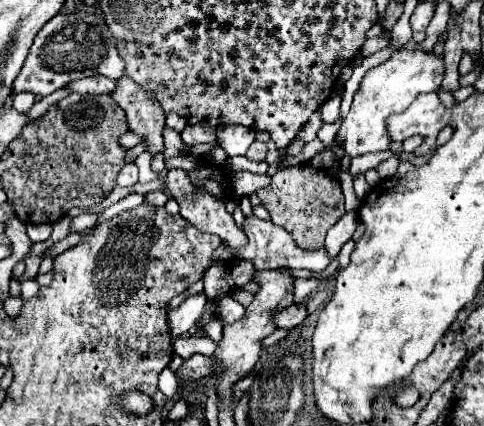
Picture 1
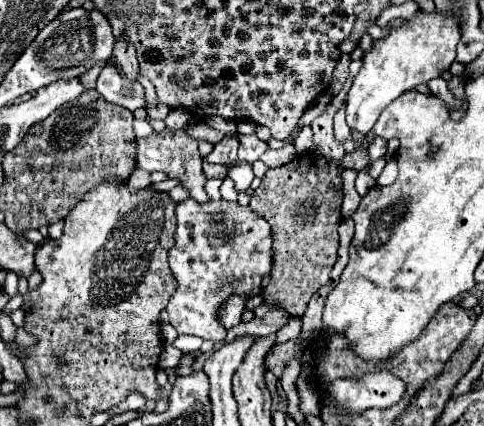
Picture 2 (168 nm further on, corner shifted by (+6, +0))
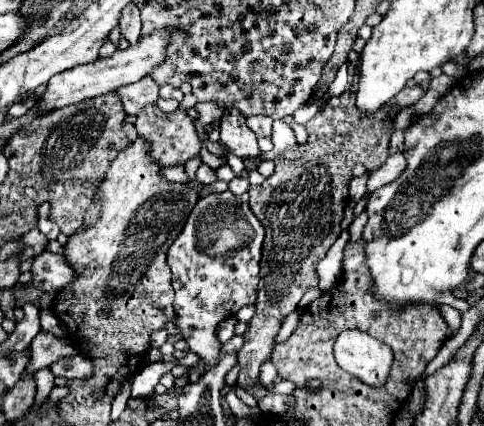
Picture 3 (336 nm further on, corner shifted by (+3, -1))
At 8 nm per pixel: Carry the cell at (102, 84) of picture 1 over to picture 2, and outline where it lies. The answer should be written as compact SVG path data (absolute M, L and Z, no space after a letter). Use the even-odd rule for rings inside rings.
M106 64L102 68L102 72L96 80L96 90L102 94L104 100L108 100L112 104L118 104L122 108L128 108L130 112L146 106L142 84L122 78L116 72L116 66L112 66L112 64Z

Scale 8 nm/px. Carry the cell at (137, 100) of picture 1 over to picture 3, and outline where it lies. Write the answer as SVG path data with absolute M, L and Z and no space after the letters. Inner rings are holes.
M131 1L123 11L121 11L121 19L119 19L119 27L121 27L121 35L125 39L133 43L137 43L137 37L141 37L141 17L139 17L139 7L135 1Z

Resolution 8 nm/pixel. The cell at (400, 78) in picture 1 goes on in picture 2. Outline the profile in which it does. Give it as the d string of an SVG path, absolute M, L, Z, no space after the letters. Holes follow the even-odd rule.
M422 10L400 28L392 28L390 36L376 40L374 48L364 54L364 64L352 82L348 92L346 122L350 130L368 134L376 124L380 112L404 92L416 90L420 84L428 84L432 78L442 76L444 70L456 58L456 44L460 40L460 28L454 16L440 12L424 14Z

